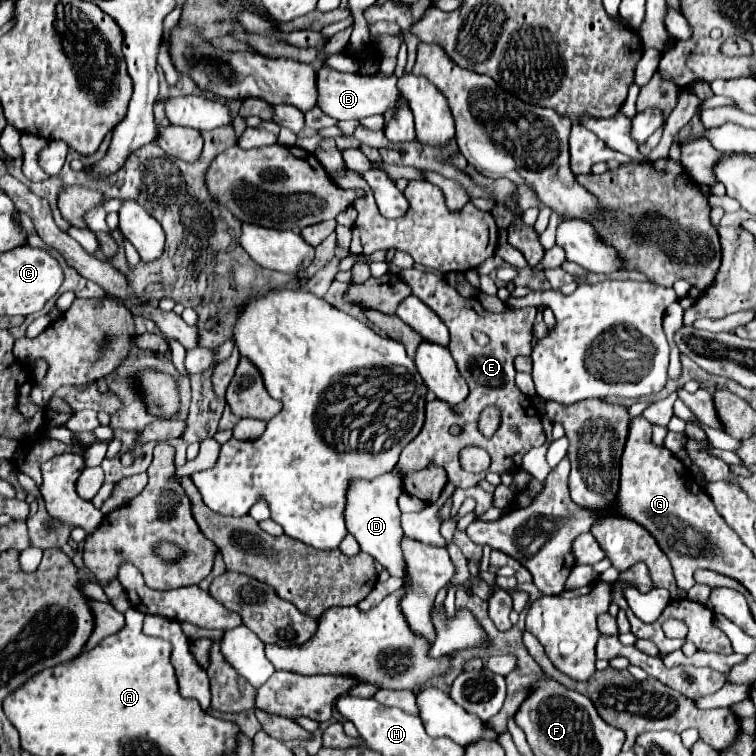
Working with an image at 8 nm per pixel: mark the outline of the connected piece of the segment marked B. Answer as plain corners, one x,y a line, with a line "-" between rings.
322,66
316,72
316,88
318,88
318,108
334,118
334,120
360,120
374,114
384,114
388,108
396,110
404,100
396,88
396,76
378,78
378,76
364,76
364,74
348,74
338,72
328,66

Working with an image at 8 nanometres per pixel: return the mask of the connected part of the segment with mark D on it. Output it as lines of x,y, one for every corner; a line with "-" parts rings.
392,472
382,474
374,480
356,480
348,486
346,492
344,520
348,532
360,544
360,550
378,560
390,572
390,576
398,576
404,580
404,564
400,556
400,536
404,536
400,528
400,508
398,508
400,492
402,484

